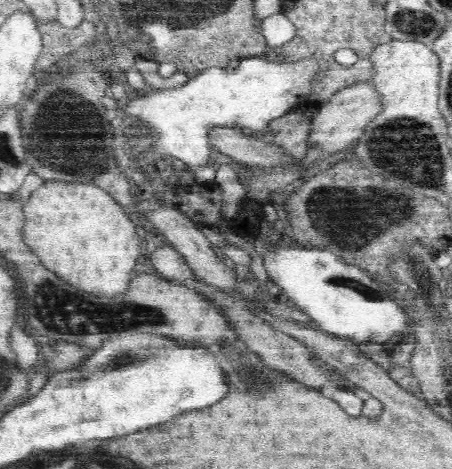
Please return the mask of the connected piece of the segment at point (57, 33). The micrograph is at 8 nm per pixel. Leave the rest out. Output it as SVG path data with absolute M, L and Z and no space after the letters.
M92 18L84 20L74 29L65 28L56 20L46 24L37 20L37 25L42 34L42 54L32 76L36 87L32 96L24 99L19 112L23 144L32 159L32 172L45 181L85 182L99 186L123 207L132 220L137 218L143 222L143 212L137 209L135 199L131 196L132 183L115 166L111 152L111 126L105 124L107 110L101 104L101 98L105 98L105 88L110 86L110 77L97 68L96 62L85 64L73 74L63 77L53 69L53 64L61 62L80 47L93 44L93 39L100 34L101 25L94 23Z

